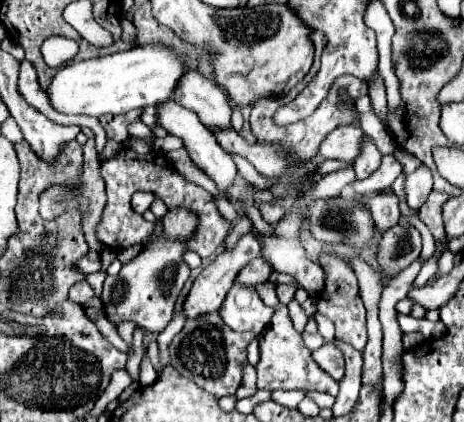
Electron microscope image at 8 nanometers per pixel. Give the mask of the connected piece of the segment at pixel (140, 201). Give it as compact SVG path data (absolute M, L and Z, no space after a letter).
M137 192L137 194L133 196L133 200L131 200L131 206L133 206L133 210L135 210L135 212L143 214L145 210L149 210L149 206L151 206L153 198L155 198L155 196L153 196L151 192Z

